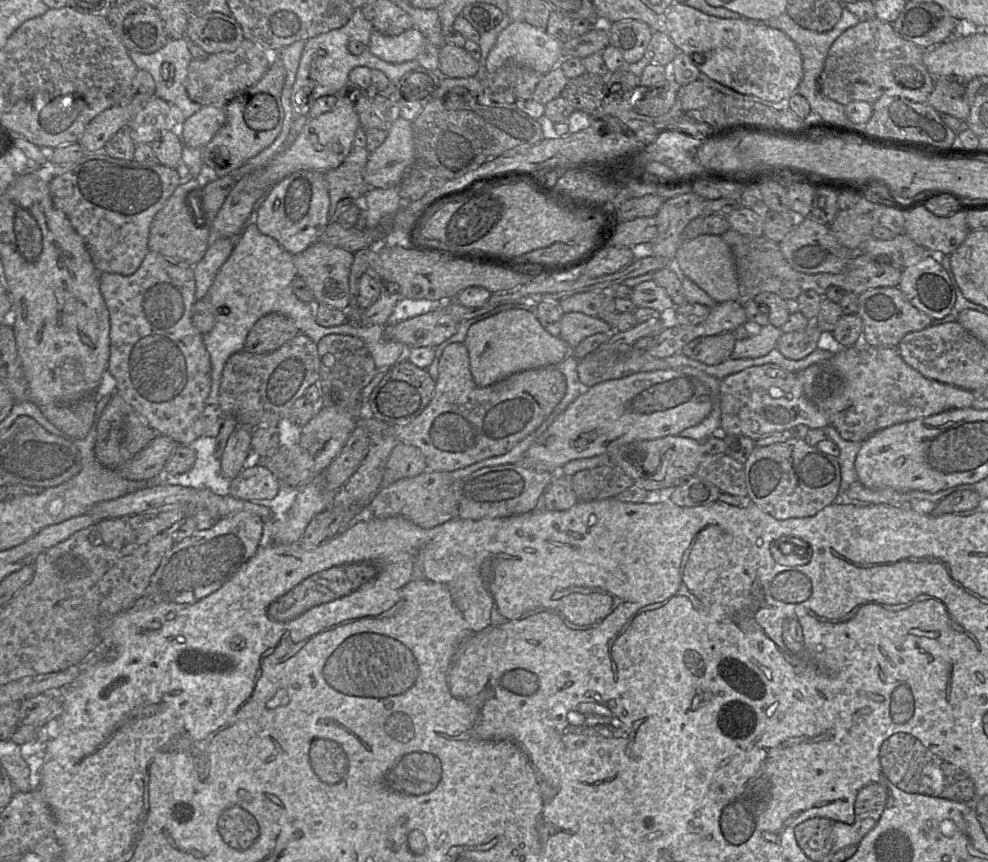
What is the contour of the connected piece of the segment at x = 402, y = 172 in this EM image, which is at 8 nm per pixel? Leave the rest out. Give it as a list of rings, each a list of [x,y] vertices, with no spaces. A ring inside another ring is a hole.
[[[399,117],[388,126],[384,142],[370,153],[364,179],[370,188],[398,187],[414,162],[412,122]]]

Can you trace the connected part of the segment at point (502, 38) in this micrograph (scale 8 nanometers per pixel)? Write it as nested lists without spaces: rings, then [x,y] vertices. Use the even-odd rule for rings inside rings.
[[[511,22],[498,35],[486,60],[488,72],[494,72],[505,63],[515,63],[530,68],[542,75],[553,70],[562,60],[562,43],[550,36],[547,31],[525,22]]]

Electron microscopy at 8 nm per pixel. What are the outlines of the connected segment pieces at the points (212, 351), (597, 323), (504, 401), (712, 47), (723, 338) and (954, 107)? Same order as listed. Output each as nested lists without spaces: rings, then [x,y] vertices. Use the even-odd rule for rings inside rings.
[[[249,221],[239,235],[236,246],[228,260],[220,268],[207,299],[216,310],[216,321],[206,334],[203,342],[209,353],[211,362],[211,389],[206,399],[206,405],[219,402],[219,389],[222,371],[228,358],[245,349],[249,331],[262,316],[268,313],[280,313],[293,321],[301,334],[318,343],[329,334],[350,335],[361,339],[370,351],[377,371],[389,370],[395,363],[406,359],[408,346],[400,342],[384,338],[385,326],[362,326],[346,322],[333,327],[323,327],[316,322],[316,302],[304,302],[296,297],[292,284],[297,276],[294,256],[284,250],[272,237],[264,235],[258,229],[255,221]]]
[[[569,312],[569,313],[563,313],[560,321],[560,337],[570,346],[570,355],[571,355],[571,348],[575,348],[583,339],[585,339],[588,336],[591,336],[596,333],[603,333],[603,332],[612,332],[611,326],[606,323],[603,320],[598,319],[596,316],[588,316],[580,312]]]
[[[464,342],[450,344],[444,349],[438,371],[432,400],[423,412],[407,424],[392,425],[398,442],[419,448],[425,457],[427,470],[432,471],[454,471],[509,452],[543,423],[563,399],[567,388],[566,378],[557,366],[525,370],[490,386],[478,387],[473,381]]]
[[[674,2],[663,16],[663,31],[679,52],[692,59],[707,77],[741,94],[776,103],[789,99],[803,76],[802,56],[796,43],[783,31],[746,18],[707,15]]]
[[[732,332],[702,336],[686,344],[681,353],[704,364],[716,365],[730,358],[735,341]]]
[[[935,78],[928,102],[940,113],[951,114],[965,122],[970,113],[965,84],[951,78]]]

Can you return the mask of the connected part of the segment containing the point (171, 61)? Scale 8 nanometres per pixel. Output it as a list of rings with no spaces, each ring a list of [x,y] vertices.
[[[185,37],[169,39],[164,47],[154,53],[143,54],[128,51],[128,54],[138,69],[146,70],[152,75],[156,86],[155,97],[176,105],[185,118],[192,116],[203,108],[199,103],[192,101],[186,91],[188,67],[194,58],[188,49],[188,41]]]

